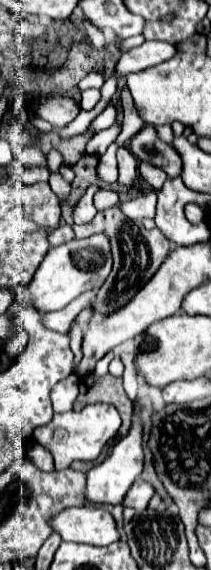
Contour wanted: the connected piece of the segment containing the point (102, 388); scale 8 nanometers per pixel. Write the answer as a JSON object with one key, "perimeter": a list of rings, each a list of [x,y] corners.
{"perimeter":[[[93,374],[81,377],[79,385],[89,385],[85,395],[81,391],[79,399],[77,399],[77,409],[91,405],[91,403],[111,403],[117,407],[121,416],[122,424],[119,433],[127,435],[132,424],[133,403],[129,401],[129,397],[123,391],[123,383],[117,377],[105,375],[105,377],[96,378]]]}

